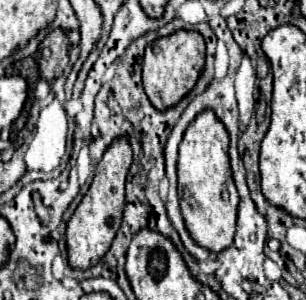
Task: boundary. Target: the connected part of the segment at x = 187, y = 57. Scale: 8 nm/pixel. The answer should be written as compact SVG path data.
M180 29L168 37L160 37L152 41L146 47L142 61L142 83L150 103L158 111L166 111L174 103L178 103L196 85L204 67L204 57L206 57L204 37L198 31Z

